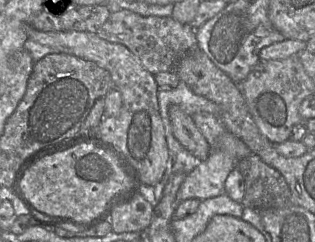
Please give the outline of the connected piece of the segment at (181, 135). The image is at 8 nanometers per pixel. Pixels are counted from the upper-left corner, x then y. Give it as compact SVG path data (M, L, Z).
M171 105L169 118L173 134L182 146L200 161L206 160L212 152L212 147L196 127L192 117L178 105Z

